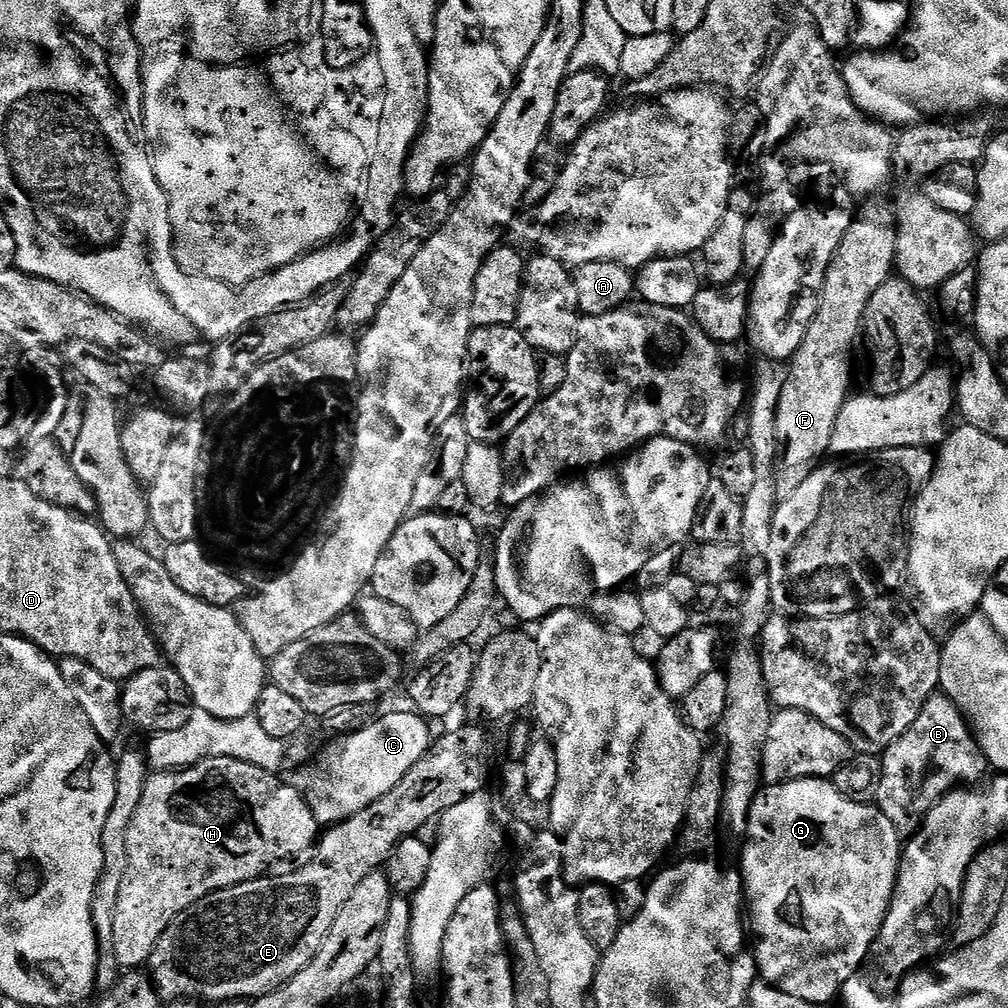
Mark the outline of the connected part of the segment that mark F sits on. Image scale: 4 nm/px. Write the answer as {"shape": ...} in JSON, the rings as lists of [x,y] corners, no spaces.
{"shape":[[[884,198],[861,203],[864,205],[860,212],[858,208],[850,230],[846,230],[826,270],[818,310],[780,388],[780,404],[776,408],[776,491],[784,498],[794,494],[829,455],[839,412],[853,391],[852,343],[861,339],[864,312],[870,306],[870,298],[874,298],[874,290],[889,280],[896,267],[896,213],[891,203],[880,199]]]}

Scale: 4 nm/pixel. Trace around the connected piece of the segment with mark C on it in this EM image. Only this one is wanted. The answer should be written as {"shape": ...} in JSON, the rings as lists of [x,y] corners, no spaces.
{"shape":[[[407,710],[408,712],[388,712],[385,714],[377,715],[376,721],[374,721],[370,726],[366,726],[362,730],[357,732],[351,732],[348,736],[342,736],[333,739],[333,744],[328,744],[320,752],[320,757],[317,758],[316,764],[305,763],[303,766],[305,768],[300,768],[296,773],[290,777],[290,783],[293,788],[297,788],[300,793],[304,796],[304,800],[310,806],[310,810],[314,814],[317,825],[320,826],[331,826],[334,824],[340,824],[344,820],[348,820],[354,814],[358,814],[358,810],[366,810],[366,806],[370,806],[378,798],[382,798],[382,794],[387,789],[393,788],[394,785],[399,782],[401,776],[405,776],[410,770],[410,766],[414,766],[414,762],[418,762],[424,756],[426,751],[426,746],[431,745],[434,739],[434,732],[428,729],[429,721],[425,717],[417,714],[415,711]]]}

